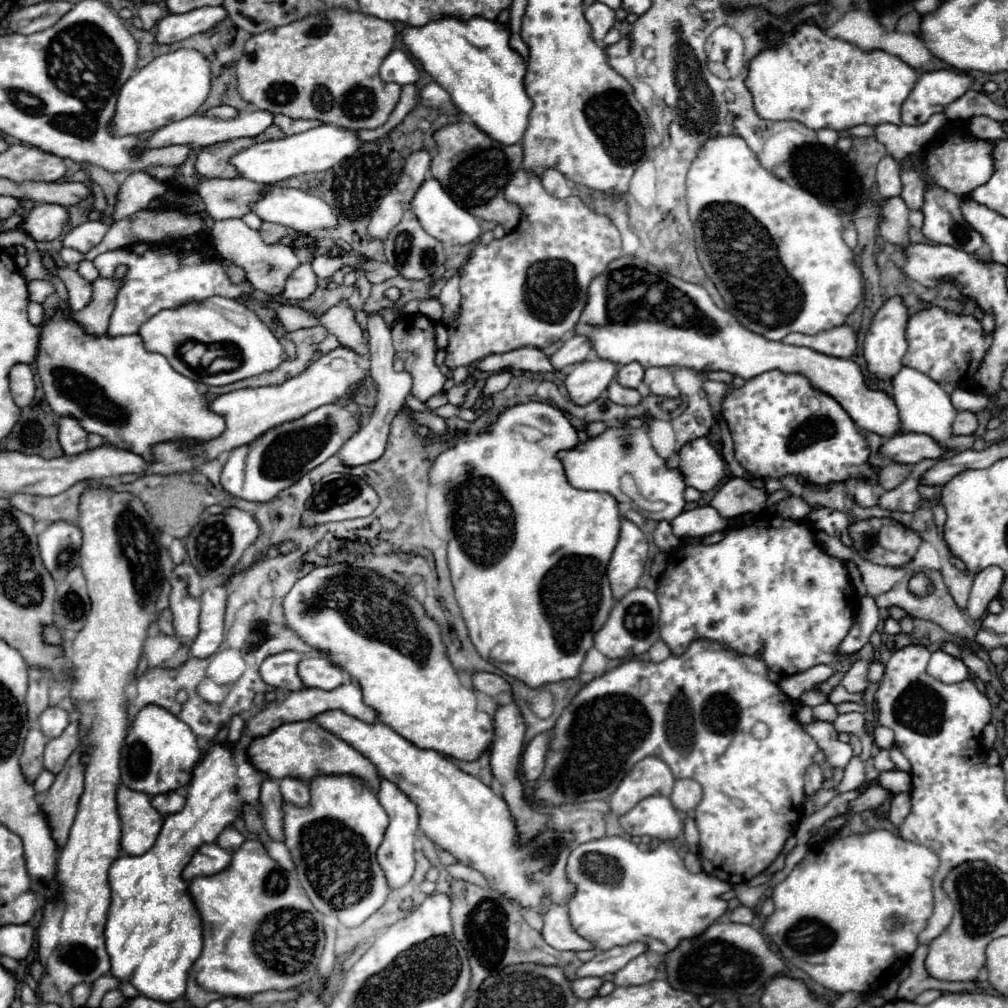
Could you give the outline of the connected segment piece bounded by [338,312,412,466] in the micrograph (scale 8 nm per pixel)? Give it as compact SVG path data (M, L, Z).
M368 312L366 332L368 332L368 344L370 344L370 376L376 386L376 406L374 406L374 412L372 412L368 424L362 426L338 452L338 458L344 466L362 466L362 464L370 464L370 462L382 458L382 454L386 450L388 434L390 434L390 424L392 424L394 416L398 414L398 410L404 408L404 398L410 394L410 388L412 388L410 374L394 372L394 368L392 368L394 348L392 348L392 340L390 340L388 322L378 312Z

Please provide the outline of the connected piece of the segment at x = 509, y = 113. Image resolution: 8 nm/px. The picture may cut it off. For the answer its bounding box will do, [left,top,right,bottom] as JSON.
[402,16,532,146]

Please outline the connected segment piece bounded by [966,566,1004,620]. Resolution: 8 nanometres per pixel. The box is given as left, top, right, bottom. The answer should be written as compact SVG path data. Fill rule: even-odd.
M990 566L990 568L982 570L980 574L976 574L974 586L970 592L970 600L968 600L968 608L966 608L966 612L972 620L984 618L986 606L992 598L998 596L1002 580L1004 580L1004 572L996 566Z

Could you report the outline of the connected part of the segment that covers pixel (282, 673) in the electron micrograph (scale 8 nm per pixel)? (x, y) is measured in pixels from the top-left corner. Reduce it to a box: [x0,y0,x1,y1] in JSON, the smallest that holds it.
[260,652,304,692]

